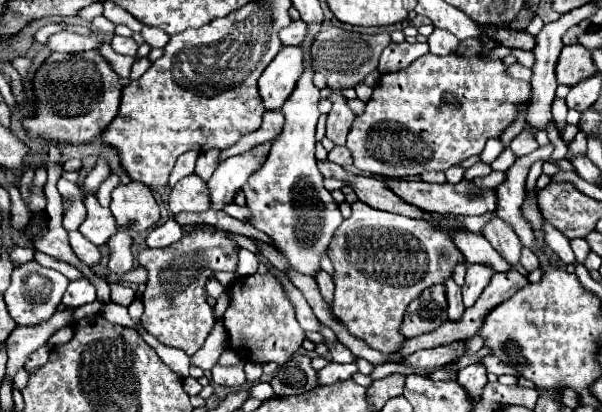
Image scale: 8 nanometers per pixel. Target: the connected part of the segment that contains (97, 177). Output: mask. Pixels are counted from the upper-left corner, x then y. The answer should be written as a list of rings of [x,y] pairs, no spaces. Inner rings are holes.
[[[98,157],[98,163],[96,163],[96,167],[88,173],[88,177],[86,177],[86,185],[84,185],[84,193],[96,193],[98,191],[98,185],[108,177],[108,173],[110,173],[110,169],[108,169],[108,165],[106,165],[106,161],[102,159],[102,157]]]

